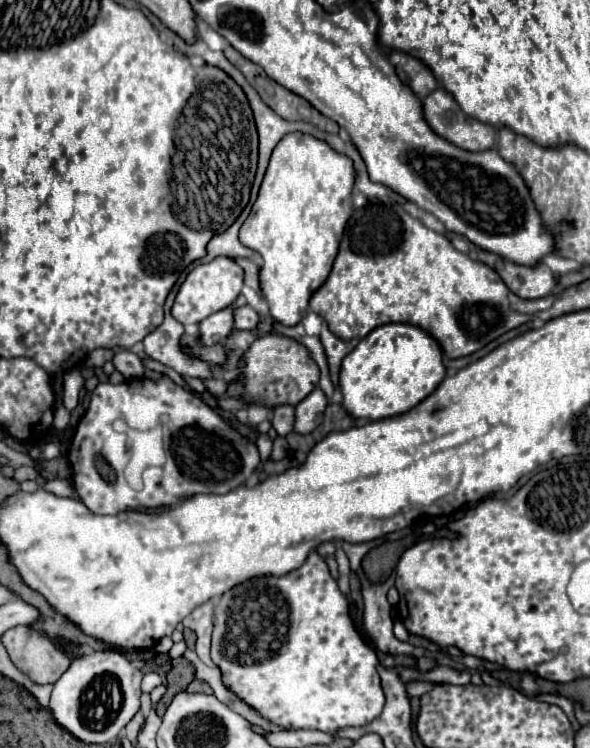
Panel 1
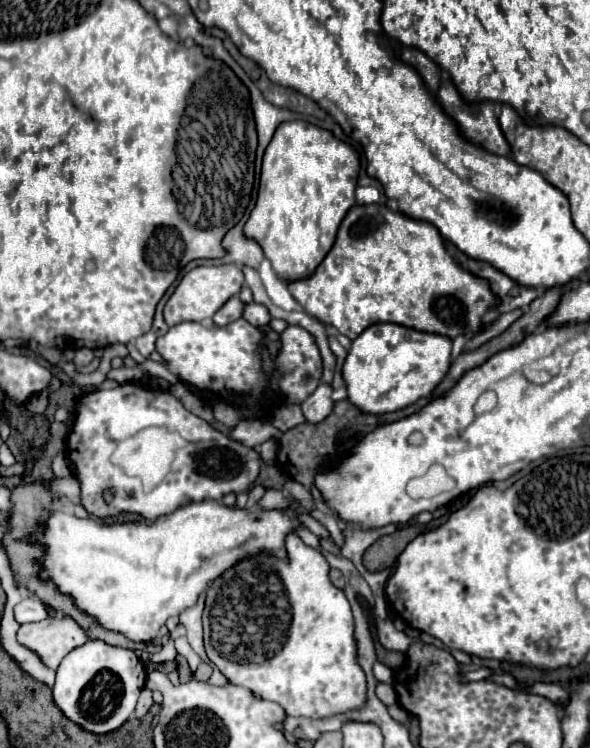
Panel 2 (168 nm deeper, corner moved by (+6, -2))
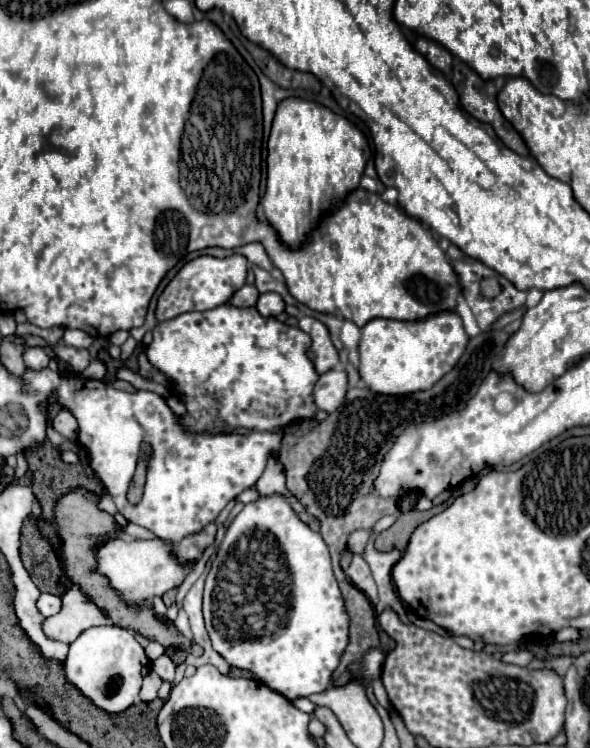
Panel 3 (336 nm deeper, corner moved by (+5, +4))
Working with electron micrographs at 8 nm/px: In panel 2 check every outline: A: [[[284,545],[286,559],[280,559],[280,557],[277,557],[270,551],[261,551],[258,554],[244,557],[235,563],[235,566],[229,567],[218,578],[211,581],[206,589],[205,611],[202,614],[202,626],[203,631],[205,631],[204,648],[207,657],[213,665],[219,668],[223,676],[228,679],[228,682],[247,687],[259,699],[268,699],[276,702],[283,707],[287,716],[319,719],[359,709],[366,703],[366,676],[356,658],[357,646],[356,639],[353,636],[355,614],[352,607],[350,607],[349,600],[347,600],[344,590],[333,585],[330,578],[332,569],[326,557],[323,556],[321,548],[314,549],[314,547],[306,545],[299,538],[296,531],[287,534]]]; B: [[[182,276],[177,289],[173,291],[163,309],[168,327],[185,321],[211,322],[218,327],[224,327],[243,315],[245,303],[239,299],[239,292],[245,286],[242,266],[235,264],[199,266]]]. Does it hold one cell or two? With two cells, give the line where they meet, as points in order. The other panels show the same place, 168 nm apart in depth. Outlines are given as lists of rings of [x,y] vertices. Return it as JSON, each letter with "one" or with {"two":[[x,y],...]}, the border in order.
{"A":"one","B":{"two":[[238,296],[236,294],[233,295],[211,317],[210,321]]}}

